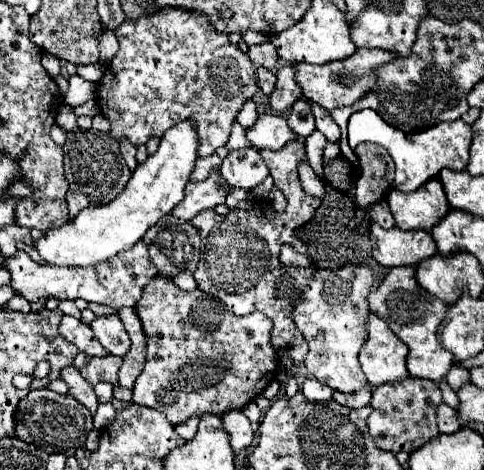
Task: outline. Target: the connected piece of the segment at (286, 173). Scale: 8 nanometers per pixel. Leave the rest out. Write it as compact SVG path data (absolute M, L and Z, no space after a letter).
M291 141L279 151L259 149L259 153L265 155L265 163L269 165L275 185L283 187L287 207L283 213L277 213L271 205L259 201L249 211L235 209L227 215L217 215L215 211L201 211L199 215L195 215L191 223L201 233L201 261L195 271L195 281L199 289L223 301L235 315L263 311L273 321L271 343L275 351L289 353L295 365L301 365L307 357L307 345L301 337L301 331L293 325L289 311L293 299L299 299L301 289L309 283L309 279L313 279L315 267L281 267L279 249L283 243L289 243L311 260L308 246L295 235L295 229L303 227L315 215L317 207L321 205L321 199L307 195L301 187L297 165L299 161L307 159L305 145L301 141Z

